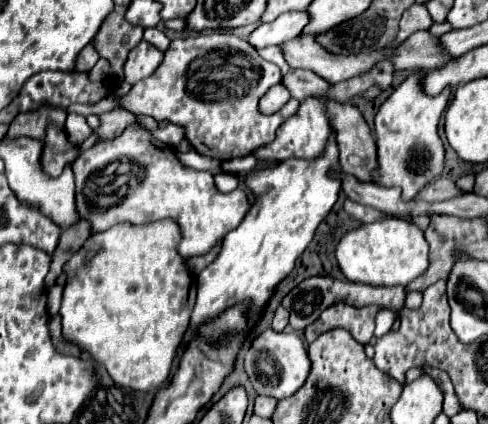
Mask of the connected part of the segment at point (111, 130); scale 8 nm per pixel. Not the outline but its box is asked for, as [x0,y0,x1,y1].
[95,108,137,140]

